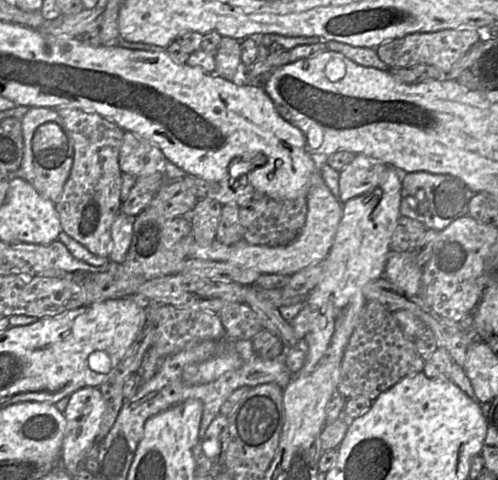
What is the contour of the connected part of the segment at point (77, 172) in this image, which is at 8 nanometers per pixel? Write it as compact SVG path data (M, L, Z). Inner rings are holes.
M53 108L71 133L74 159L61 195L55 202L62 232L92 254L109 258L111 226L120 212L122 172L118 157L124 130L106 118L75 108Z

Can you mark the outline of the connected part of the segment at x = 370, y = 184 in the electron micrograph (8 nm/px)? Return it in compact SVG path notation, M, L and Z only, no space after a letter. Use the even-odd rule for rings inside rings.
M356 154L354 159L339 171L340 202L367 193L376 188L388 165L381 161Z

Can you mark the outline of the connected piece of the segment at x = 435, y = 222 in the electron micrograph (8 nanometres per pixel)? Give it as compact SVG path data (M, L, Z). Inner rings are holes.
M429 172L402 173L400 215L416 219L427 229L441 231L454 220L468 215L468 205L475 195L462 180L447 174Z

